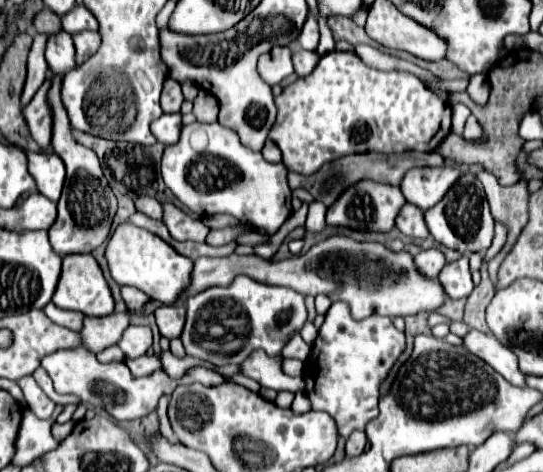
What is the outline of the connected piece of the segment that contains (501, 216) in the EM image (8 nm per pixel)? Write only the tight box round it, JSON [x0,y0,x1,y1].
[479,173,527,247]

